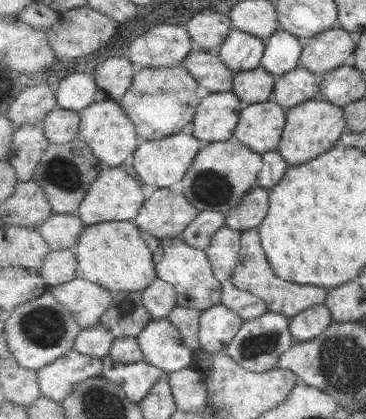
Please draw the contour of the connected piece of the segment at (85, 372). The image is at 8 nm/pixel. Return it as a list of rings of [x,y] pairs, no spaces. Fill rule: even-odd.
[[[73,348],[61,359],[40,368],[38,383],[43,396],[62,402],[79,383],[101,377],[103,369],[103,358],[85,355]]]

